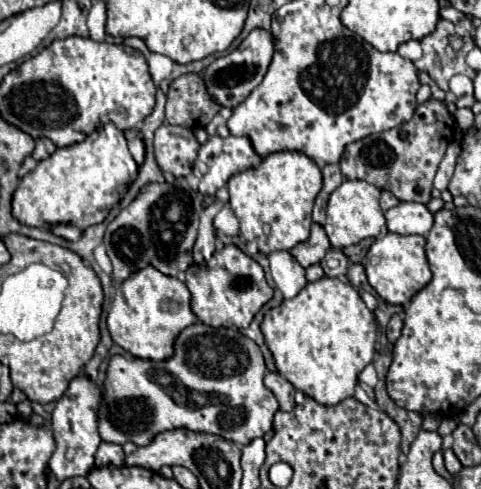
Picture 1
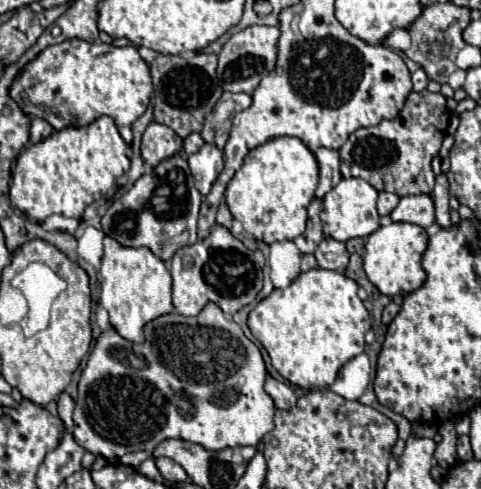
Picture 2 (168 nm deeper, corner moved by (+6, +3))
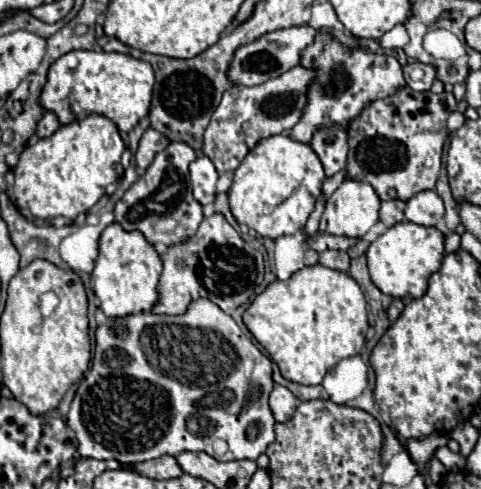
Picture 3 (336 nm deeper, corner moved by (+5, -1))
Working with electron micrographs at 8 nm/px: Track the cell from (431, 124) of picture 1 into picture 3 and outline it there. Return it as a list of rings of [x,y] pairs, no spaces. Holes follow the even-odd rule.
[[[409,86],[401,88],[395,96],[387,100],[377,100],[371,108],[365,108],[355,120],[349,124],[349,156],[347,156],[347,178],[367,182],[375,188],[381,200],[409,200],[417,192],[435,190],[435,182],[441,170],[441,154],[443,144],[449,136],[447,118],[457,110],[457,100],[449,92],[433,94],[433,92],[413,92]]]

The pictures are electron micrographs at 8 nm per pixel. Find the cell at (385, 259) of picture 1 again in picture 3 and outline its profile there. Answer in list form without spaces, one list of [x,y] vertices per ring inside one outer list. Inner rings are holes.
[[[399,222],[371,242],[367,250],[367,264],[371,282],[393,298],[411,300],[421,298],[427,292],[429,276],[439,268],[443,258],[443,234],[437,228],[425,228],[411,222]]]

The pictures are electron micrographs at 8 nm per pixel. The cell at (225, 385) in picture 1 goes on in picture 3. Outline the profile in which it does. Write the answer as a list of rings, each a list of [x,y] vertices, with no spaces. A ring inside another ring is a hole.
[[[195,300],[195,304],[191,304],[191,308],[183,316],[163,316],[163,314],[139,312],[139,314],[133,314],[133,316],[125,316],[125,318],[109,318],[103,326],[97,328],[95,336],[97,336],[97,344],[95,344],[95,354],[93,354],[91,368],[85,374],[85,378],[81,380],[79,390],[75,392],[75,398],[71,402],[71,422],[67,418],[69,428],[77,434],[77,440],[81,442],[81,446],[77,450],[83,458],[117,460],[119,464],[137,464],[137,462],[159,458],[163,454],[177,456],[179,452],[189,450],[189,452],[207,452],[209,456],[213,456],[221,462],[243,460],[243,458],[257,460],[257,456],[265,452],[267,444],[271,444],[275,440],[275,434],[273,434],[275,418],[273,418],[273,414],[269,410],[269,404],[267,404],[269,392],[273,388],[271,360],[241,332],[241,328],[235,324],[235,320],[229,314],[225,314],[211,300]],[[215,438],[221,438],[229,444],[229,450],[223,456],[217,456],[213,446],[211,446]]]

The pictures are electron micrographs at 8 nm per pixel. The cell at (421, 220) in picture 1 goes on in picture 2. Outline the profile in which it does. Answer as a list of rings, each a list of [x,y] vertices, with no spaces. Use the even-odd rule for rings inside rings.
[[[416,194],[400,198],[400,204],[392,210],[390,218],[394,222],[410,222],[422,228],[434,224],[434,200],[430,194]]]

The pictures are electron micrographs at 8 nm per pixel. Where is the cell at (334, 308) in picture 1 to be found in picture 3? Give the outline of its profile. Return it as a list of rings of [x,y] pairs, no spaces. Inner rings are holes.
[[[321,264],[305,266],[303,270],[295,272],[289,280],[285,282],[275,280],[273,284],[269,284],[245,310],[243,322],[249,328],[249,332],[255,336],[255,340],[269,352],[271,360],[279,366],[281,376],[291,382],[307,384],[307,386],[321,384],[323,376],[339,360],[357,356],[365,344],[365,332],[369,328],[367,304],[361,286],[345,272],[335,272]]]

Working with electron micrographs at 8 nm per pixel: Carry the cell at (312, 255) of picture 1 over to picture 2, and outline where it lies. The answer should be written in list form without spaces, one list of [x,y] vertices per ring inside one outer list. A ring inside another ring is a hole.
[[[314,198],[312,204],[308,206],[308,224],[306,224],[306,230],[302,232],[302,236],[298,236],[294,242],[296,246],[300,248],[300,252],[308,254],[308,252],[314,252],[320,244],[320,240],[324,238],[324,232],[322,232],[322,224],[320,224],[320,206],[322,206],[322,200],[320,198]]]

